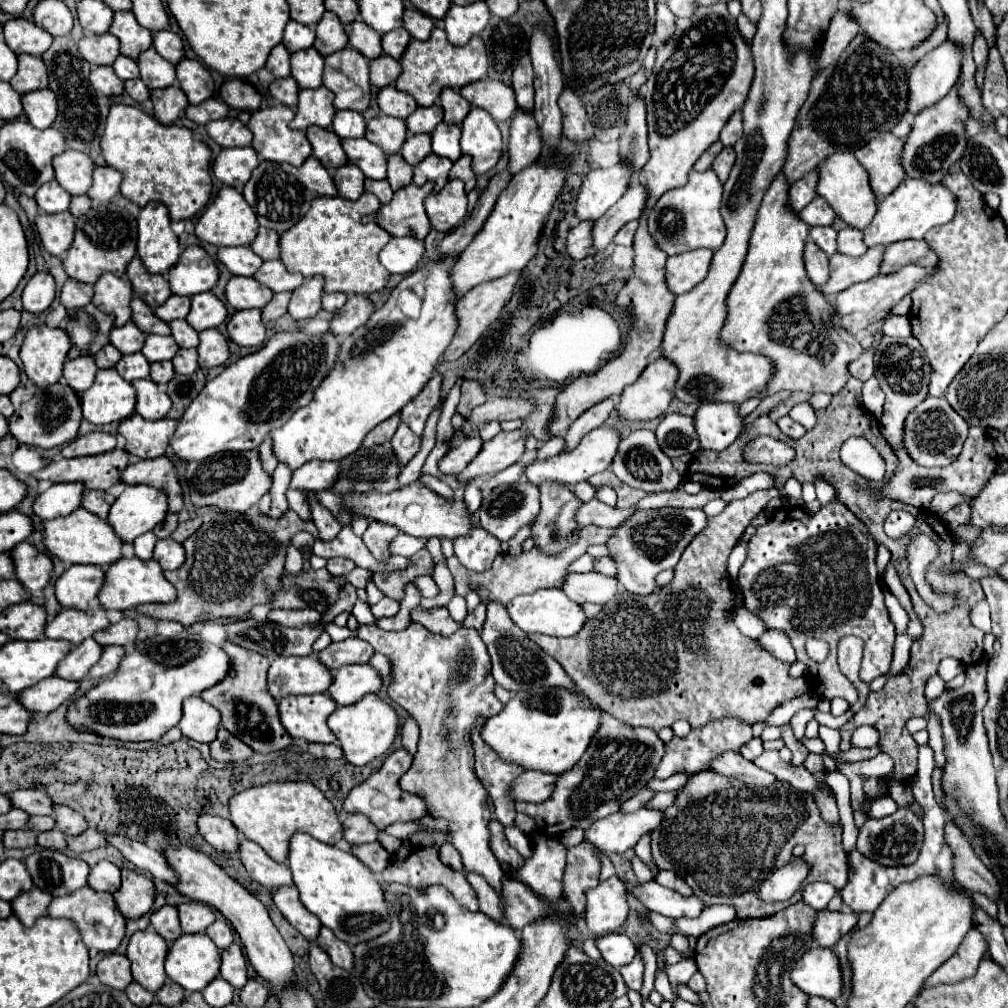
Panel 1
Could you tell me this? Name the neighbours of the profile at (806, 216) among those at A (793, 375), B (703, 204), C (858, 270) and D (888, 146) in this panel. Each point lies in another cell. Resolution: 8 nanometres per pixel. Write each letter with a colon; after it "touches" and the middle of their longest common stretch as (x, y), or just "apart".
A: touches (802, 221)
B: apart
C: apart
D: apart

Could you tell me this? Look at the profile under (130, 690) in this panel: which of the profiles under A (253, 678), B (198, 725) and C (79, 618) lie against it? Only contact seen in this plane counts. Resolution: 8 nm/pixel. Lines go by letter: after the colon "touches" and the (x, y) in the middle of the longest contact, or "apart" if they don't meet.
A: touches (227, 670)
B: touches (182, 706)
C: apart

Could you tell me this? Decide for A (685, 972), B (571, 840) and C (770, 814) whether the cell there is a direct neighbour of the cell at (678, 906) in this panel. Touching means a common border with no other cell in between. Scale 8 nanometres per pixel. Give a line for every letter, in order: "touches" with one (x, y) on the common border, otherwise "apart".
A: apart
B: apart
C: touches (700, 900)

